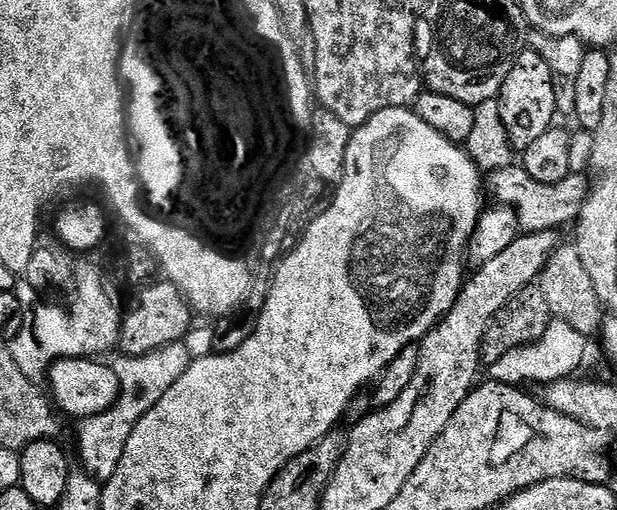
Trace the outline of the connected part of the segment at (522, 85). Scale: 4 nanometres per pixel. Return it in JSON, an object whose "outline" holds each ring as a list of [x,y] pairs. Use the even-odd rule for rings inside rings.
{"outline":[[[531,50],[521,51],[520,55],[517,56],[510,74],[506,74],[506,82],[502,86],[498,99],[502,110],[502,122],[506,122],[506,134],[510,134],[512,147],[517,150],[528,148],[530,142],[542,138],[542,134],[546,134],[546,130],[553,127],[555,120],[552,119],[558,116],[556,87],[552,81],[552,71],[546,66],[546,62],[542,62],[540,55]]]}

